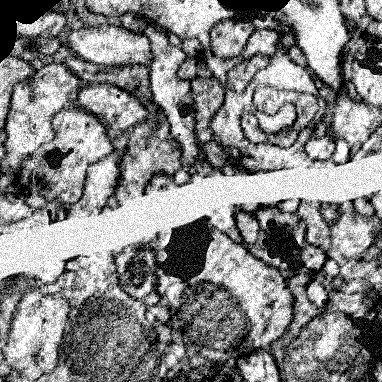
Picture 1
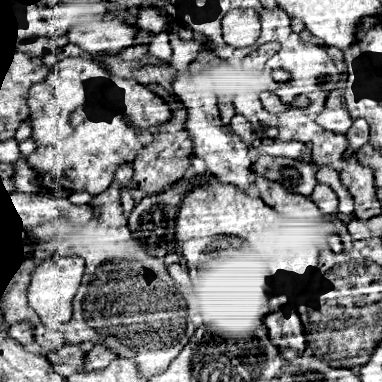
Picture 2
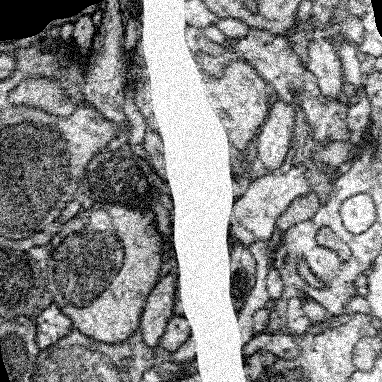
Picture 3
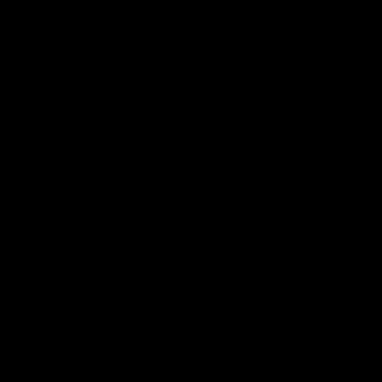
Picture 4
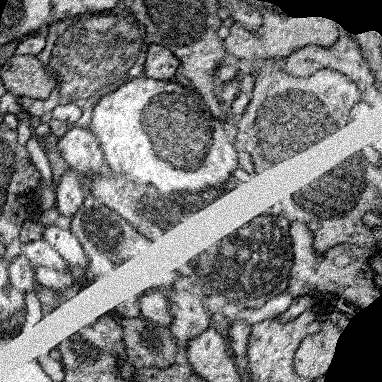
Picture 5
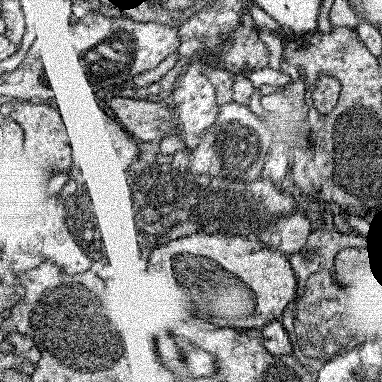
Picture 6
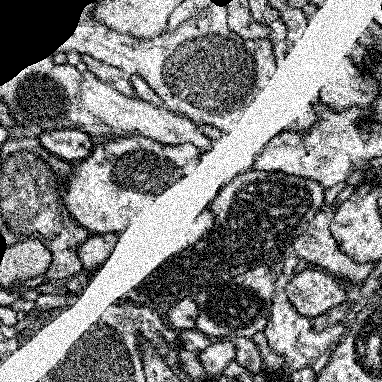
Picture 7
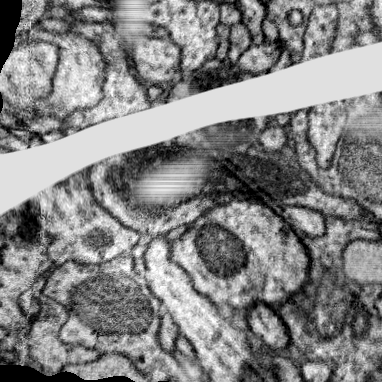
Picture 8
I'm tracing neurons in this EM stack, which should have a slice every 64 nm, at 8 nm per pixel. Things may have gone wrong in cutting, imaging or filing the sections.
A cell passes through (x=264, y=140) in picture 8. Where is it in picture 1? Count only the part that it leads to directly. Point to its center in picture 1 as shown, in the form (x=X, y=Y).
(x=314, y=259)

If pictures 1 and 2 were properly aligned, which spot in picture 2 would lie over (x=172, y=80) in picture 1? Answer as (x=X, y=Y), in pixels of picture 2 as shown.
(x=190, y=70)

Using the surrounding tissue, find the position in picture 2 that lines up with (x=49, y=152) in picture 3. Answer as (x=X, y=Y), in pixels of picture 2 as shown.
(x=117, y=281)

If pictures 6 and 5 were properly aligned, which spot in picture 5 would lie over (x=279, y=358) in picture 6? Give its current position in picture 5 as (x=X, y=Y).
(x=168, y=44)

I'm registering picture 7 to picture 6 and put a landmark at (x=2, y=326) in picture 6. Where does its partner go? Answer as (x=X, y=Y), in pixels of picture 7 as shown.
(x=273, y=30)

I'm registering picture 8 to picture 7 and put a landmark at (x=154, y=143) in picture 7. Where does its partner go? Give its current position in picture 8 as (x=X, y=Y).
(x=194, y=279)

